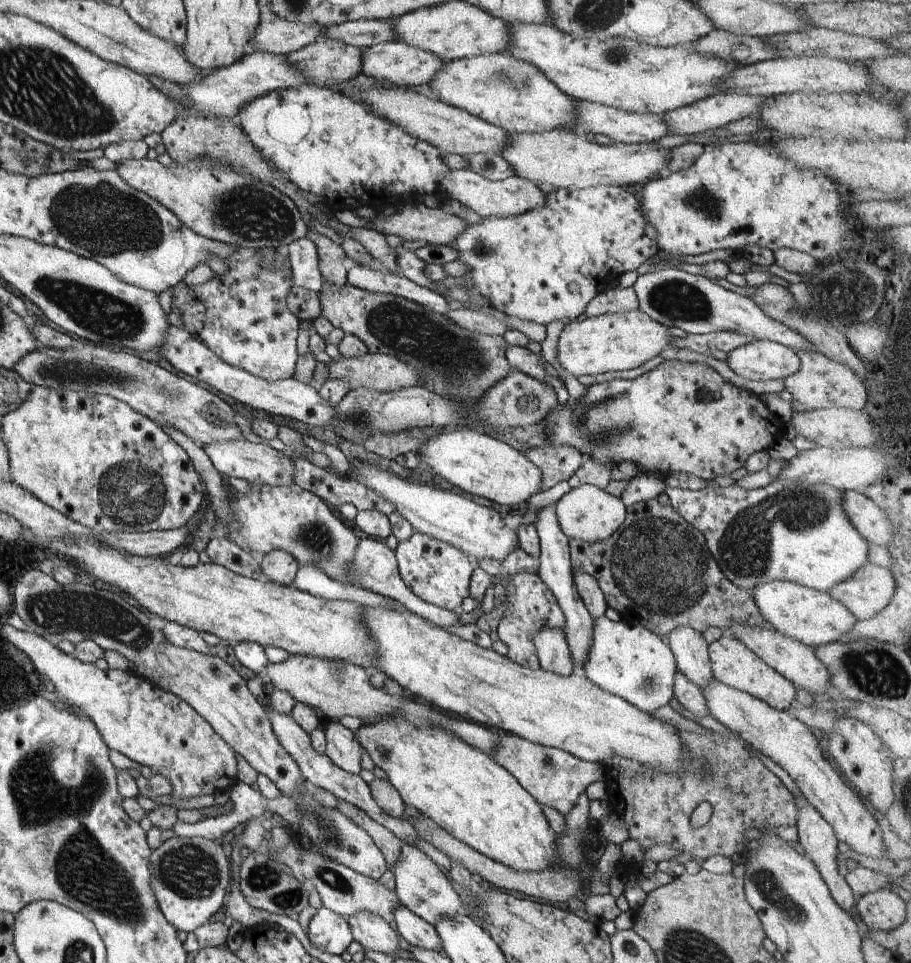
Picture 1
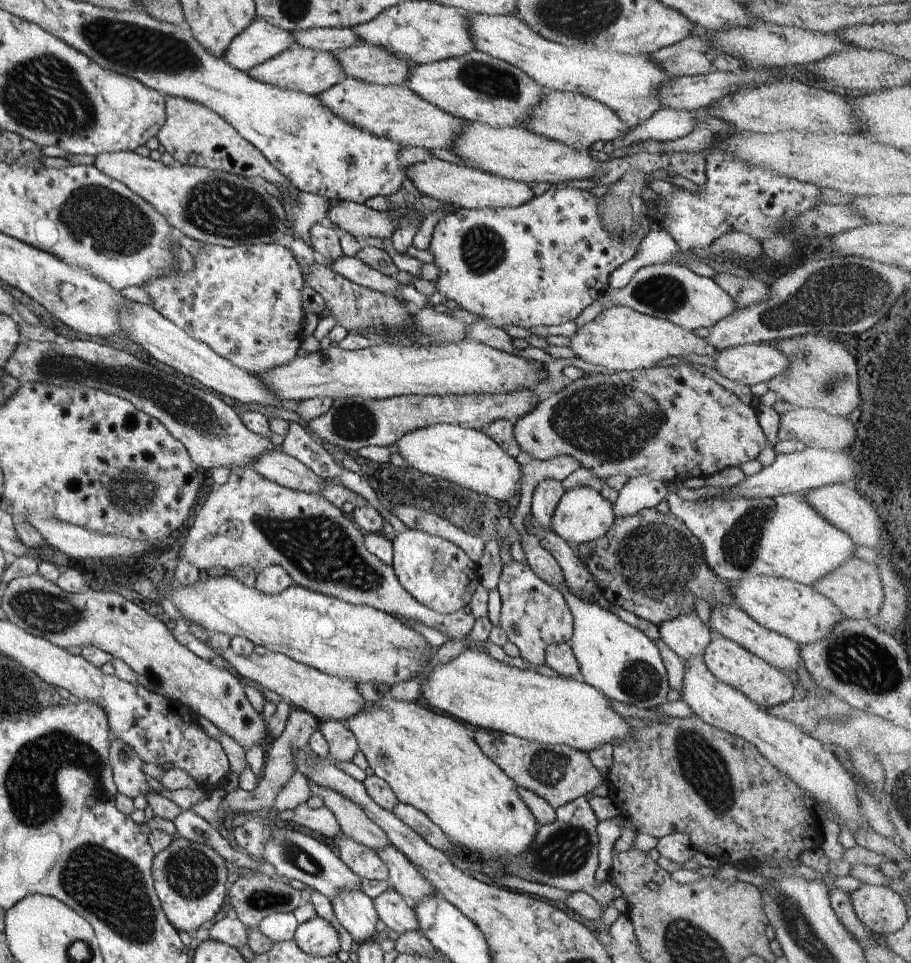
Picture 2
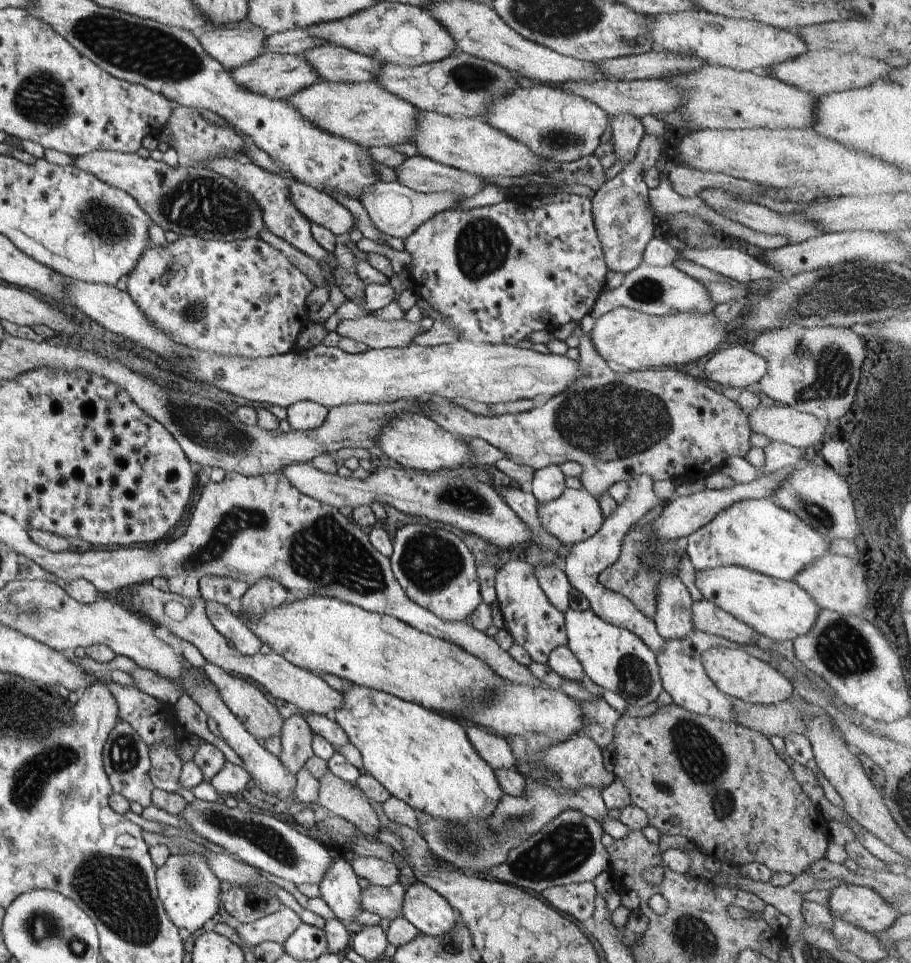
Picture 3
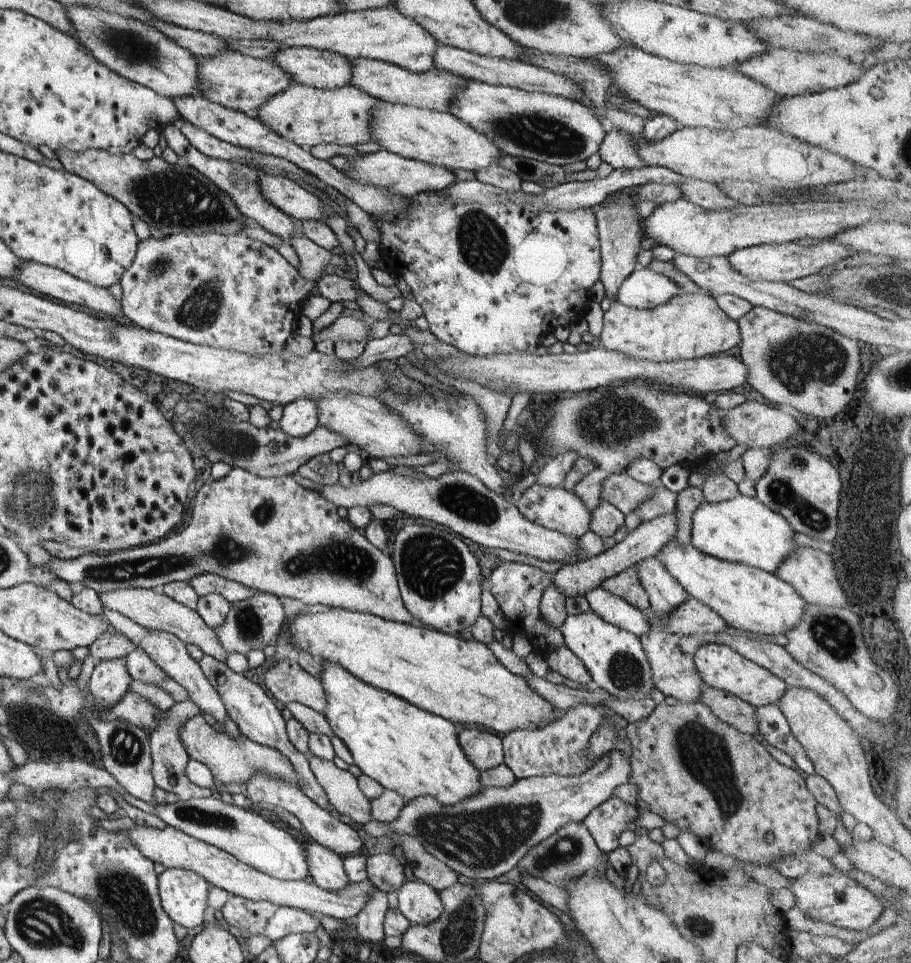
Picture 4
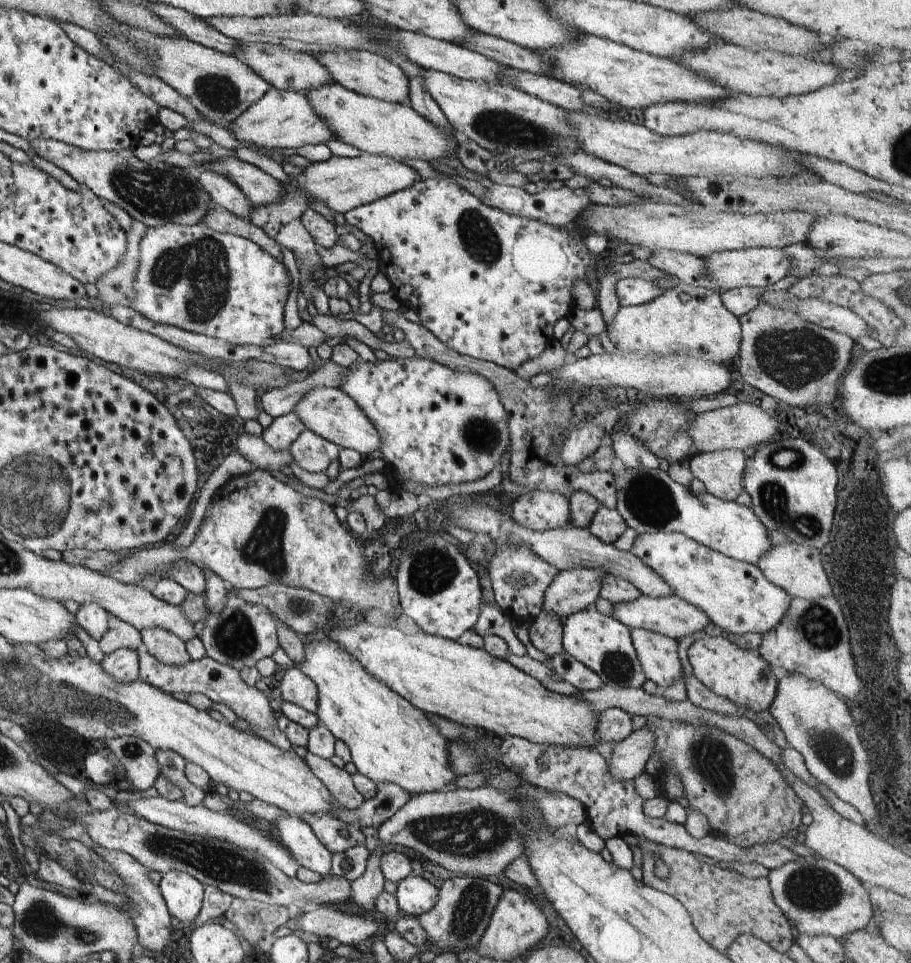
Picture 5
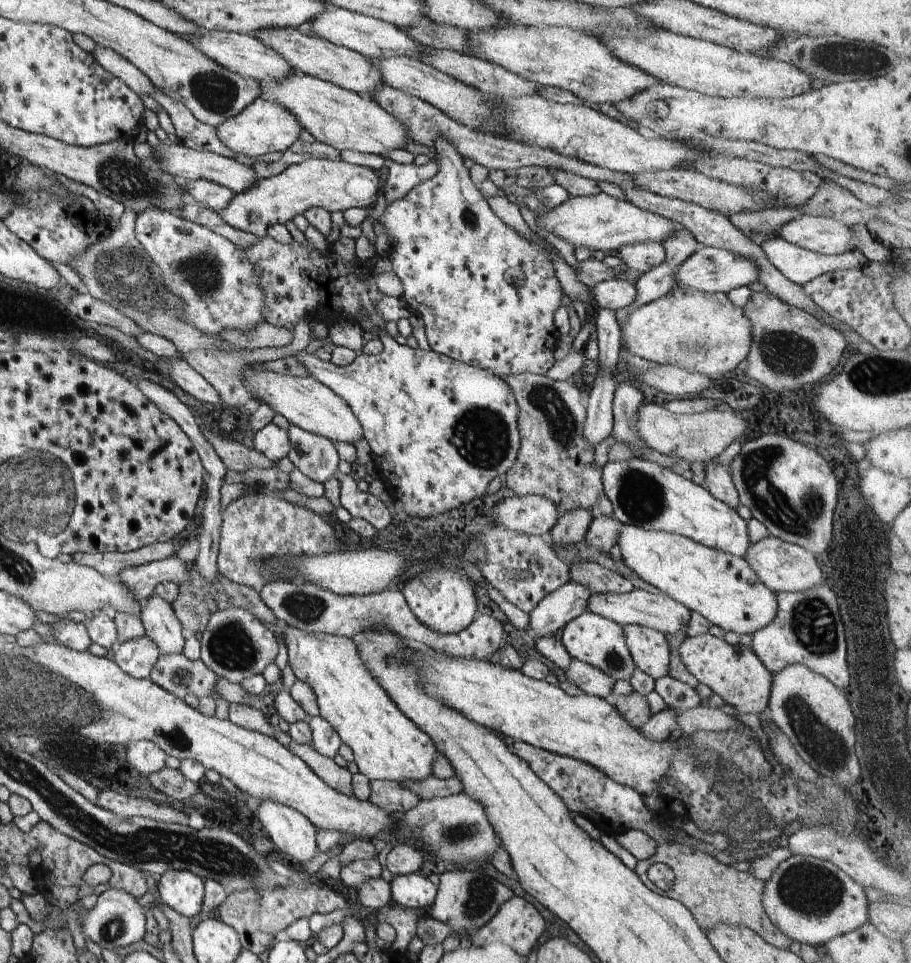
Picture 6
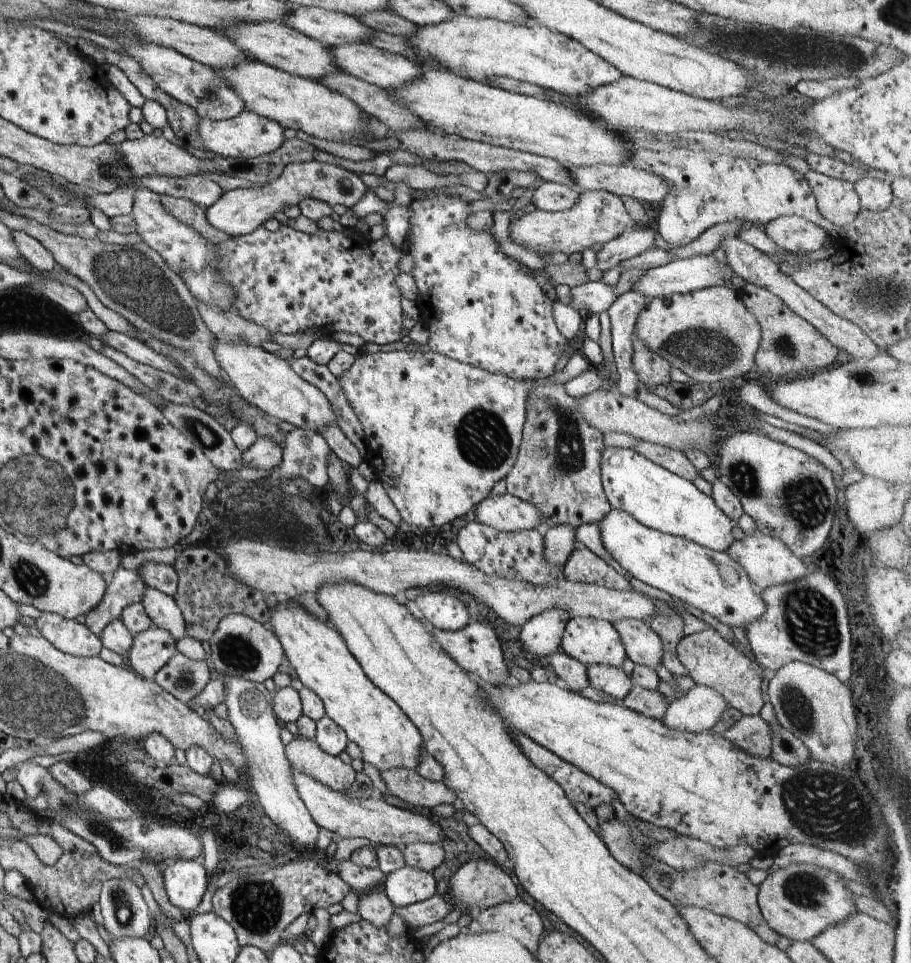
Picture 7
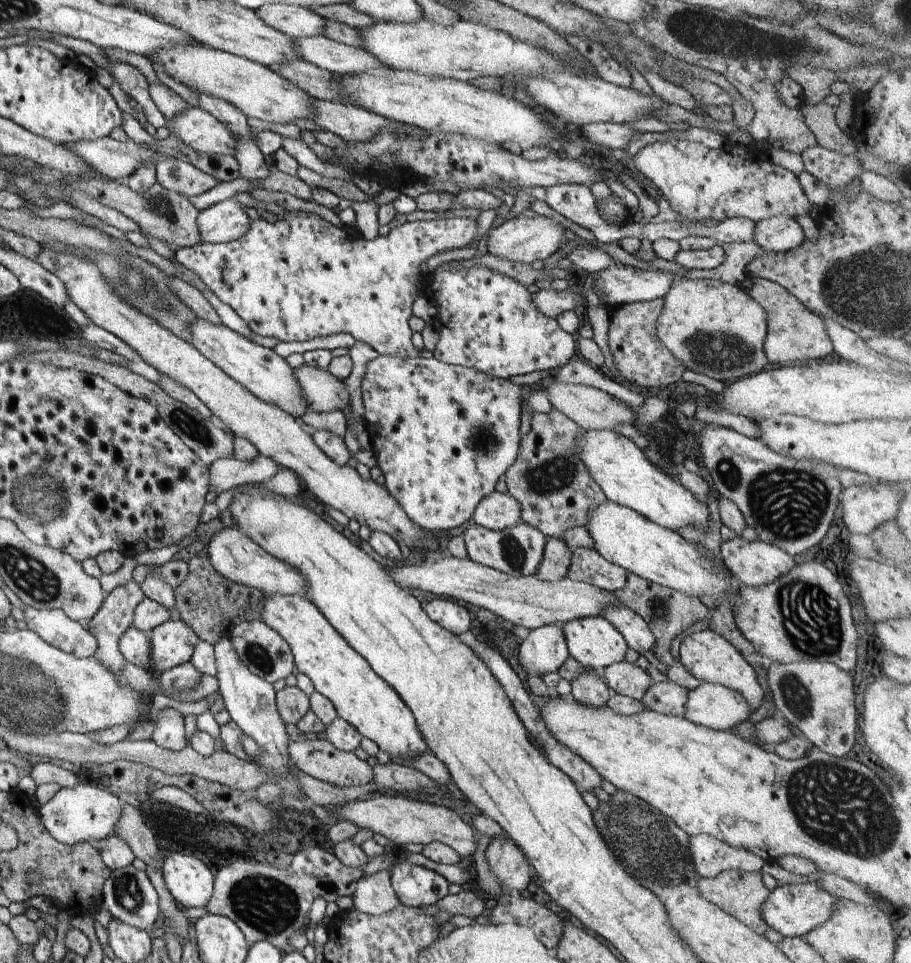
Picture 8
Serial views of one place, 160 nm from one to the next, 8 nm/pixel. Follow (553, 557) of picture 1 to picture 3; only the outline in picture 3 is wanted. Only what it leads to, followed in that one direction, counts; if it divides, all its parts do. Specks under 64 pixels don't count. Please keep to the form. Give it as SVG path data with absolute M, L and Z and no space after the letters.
M549 465L542 469L536 469L531 482L531 494L538 504L554 502L565 490L566 477L558 465Z

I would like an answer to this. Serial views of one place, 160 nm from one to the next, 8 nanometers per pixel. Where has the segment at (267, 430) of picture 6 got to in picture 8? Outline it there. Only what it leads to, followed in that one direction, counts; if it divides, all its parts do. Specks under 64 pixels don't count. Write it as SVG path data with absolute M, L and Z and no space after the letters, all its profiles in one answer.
M260 454L252 462L234 457L218 459L209 465L209 490L214 490L218 496L234 486L267 483L277 472L278 465Z

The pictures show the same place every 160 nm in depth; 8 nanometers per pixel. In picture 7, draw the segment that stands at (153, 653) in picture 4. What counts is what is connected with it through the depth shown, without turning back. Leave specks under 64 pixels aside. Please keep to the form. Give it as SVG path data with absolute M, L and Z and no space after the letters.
M147 587L142 604L154 626L170 632L177 642L188 636L184 616L174 597L158 589Z

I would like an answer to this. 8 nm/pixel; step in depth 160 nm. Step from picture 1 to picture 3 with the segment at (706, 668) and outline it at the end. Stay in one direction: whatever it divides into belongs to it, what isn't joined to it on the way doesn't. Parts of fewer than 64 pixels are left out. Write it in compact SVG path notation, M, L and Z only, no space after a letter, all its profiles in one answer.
M664 576L658 582L658 606L653 622L662 639L682 639L696 631L692 622L694 602L678 577Z

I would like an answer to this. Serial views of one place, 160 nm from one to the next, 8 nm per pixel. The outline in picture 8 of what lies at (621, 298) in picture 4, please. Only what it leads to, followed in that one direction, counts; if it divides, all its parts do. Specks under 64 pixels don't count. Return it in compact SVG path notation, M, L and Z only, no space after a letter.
M540 289L532 294L534 306L544 316L556 319L564 311L569 311L578 304L586 304L584 298L578 294L571 294L570 291L556 291L554 289Z

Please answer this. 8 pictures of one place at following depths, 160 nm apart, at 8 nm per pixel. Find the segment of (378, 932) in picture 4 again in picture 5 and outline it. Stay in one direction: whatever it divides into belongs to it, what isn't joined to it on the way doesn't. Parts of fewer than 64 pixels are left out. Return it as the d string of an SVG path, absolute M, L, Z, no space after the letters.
M380 848L371 853L366 872L358 880L351 882L353 901L365 913L376 912L376 900L384 891L385 879L380 870L380 858L383 854Z

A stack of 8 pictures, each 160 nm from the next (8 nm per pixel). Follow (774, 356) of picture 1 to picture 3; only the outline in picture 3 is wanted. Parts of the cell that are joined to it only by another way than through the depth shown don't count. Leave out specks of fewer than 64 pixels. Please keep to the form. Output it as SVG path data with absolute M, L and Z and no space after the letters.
M727 345L704 361L706 378L718 386L747 388L768 373L768 362L750 347Z

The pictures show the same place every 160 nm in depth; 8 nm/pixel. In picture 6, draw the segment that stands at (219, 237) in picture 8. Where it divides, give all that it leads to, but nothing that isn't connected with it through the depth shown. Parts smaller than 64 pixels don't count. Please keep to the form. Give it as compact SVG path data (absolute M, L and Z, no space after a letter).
M310 158L291 165L277 176L258 179L246 192L234 194L228 206L217 214L237 230L258 237L268 236L269 227L284 225L296 216L304 215L310 208L324 208L328 213L344 213L350 208L370 208L375 204L379 191L384 191L384 186L386 179L378 175L378 170L355 166L342 160Z

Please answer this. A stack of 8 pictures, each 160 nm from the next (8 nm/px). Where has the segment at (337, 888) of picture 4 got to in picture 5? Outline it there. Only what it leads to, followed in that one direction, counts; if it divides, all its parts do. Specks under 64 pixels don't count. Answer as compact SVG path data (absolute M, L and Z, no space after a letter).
M286 814L275 820L274 826L278 829L280 842L299 866L326 877L332 875L333 854L328 851L312 832L312 828L298 816Z

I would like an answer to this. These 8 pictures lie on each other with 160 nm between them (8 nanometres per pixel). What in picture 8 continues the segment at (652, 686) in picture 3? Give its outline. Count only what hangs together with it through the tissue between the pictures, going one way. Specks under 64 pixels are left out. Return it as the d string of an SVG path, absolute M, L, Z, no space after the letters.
M602 615L584 616L562 624L570 659L576 659L586 669L602 671L611 664L623 661L628 652L626 639Z

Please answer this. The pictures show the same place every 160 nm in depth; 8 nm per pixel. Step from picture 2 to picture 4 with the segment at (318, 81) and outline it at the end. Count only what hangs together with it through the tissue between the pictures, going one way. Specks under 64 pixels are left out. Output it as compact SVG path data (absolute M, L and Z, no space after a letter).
M231 50L220 52L216 56L197 59L199 60L198 68L200 68L198 76L204 82L202 96L237 112L246 114L256 112L266 100L270 100L270 97L276 96L278 92L286 90L290 84L295 82L292 76L284 72L284 68L276 64L276 60L273 59L262 60L262 58L244 56L240 52Z

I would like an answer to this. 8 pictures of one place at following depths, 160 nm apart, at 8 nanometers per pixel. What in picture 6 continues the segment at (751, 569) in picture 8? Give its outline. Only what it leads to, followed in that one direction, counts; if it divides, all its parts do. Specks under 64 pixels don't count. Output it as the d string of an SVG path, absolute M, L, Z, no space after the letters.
M774 536L762 538L756 544L750 544L746 550L744 559L750 568L756 572L758 579L774 593L778 592L804 592L818 584L822 584L822 572L818 568L818 562L814 560L814 554L802 546L782 541Z

